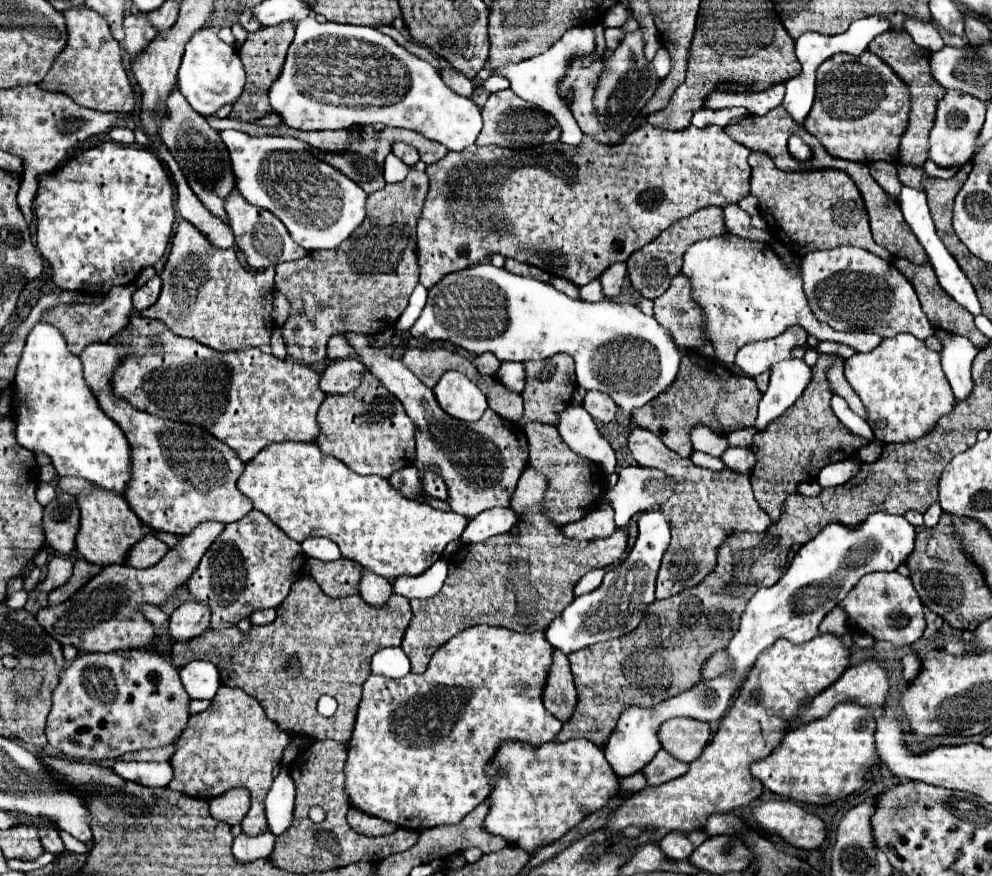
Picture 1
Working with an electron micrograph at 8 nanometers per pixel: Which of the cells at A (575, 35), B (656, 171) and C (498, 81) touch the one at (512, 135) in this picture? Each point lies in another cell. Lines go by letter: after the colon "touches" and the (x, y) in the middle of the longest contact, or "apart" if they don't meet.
A: touches (540, 108)
B: touches (514, 149)
C: touches (499, 90)

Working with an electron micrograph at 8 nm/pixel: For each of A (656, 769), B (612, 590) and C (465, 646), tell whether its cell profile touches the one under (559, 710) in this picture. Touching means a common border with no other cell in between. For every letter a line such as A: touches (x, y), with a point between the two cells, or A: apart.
A: apart
B: touches (561, 651)
C: touches (543, 690)

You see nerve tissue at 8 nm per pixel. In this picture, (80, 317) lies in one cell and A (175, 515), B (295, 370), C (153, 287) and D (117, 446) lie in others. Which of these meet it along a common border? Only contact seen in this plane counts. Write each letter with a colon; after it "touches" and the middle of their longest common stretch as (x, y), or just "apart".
A: touches (92, 343)
B: touches (123, 329)
C: touches (131, 300)
D: touches (61, 335)

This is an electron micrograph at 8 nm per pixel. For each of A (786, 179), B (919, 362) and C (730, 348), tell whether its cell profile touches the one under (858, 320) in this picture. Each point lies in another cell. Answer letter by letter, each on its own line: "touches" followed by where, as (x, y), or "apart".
A: touches (850, 246)
B: touches (907, 333)
C: touches (822, 321)

